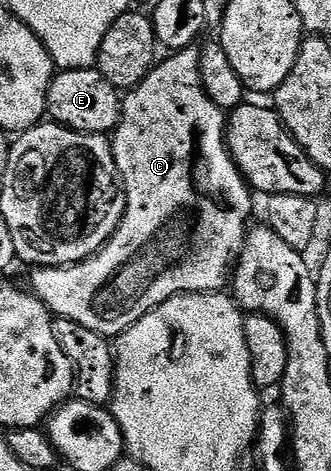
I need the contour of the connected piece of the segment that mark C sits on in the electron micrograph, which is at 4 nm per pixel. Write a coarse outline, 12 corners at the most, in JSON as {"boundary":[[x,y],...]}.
{"boundary":[[200,50],[123,97],[127,211],[35,267],[56,318],[108,339],[226,290],[253,190]]}

